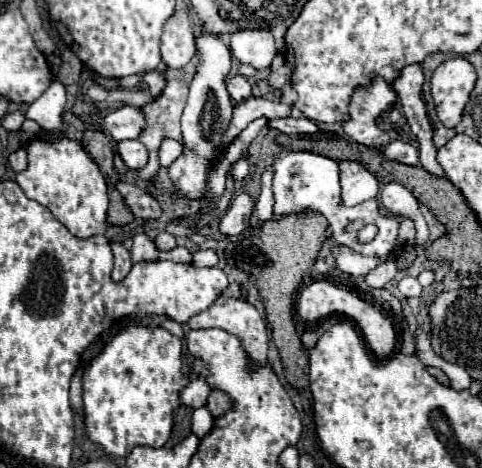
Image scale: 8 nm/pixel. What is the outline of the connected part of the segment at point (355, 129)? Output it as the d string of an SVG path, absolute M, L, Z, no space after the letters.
M377 77L369 87L359 87L349 105L351 119L343 123L343 129L351 141L383 149L389 143L389 135L379 129L375 119L379 113L391 109L395 101L397 95L381 77Z

